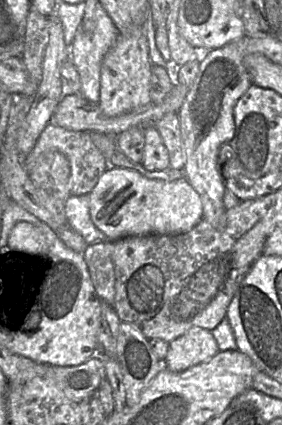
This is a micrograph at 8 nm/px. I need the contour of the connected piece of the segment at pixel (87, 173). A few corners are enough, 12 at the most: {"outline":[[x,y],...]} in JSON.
{"outline":[[50,122],[24,158],[61,152],[71,196],[89,194],[108,168],[91,133]]}

